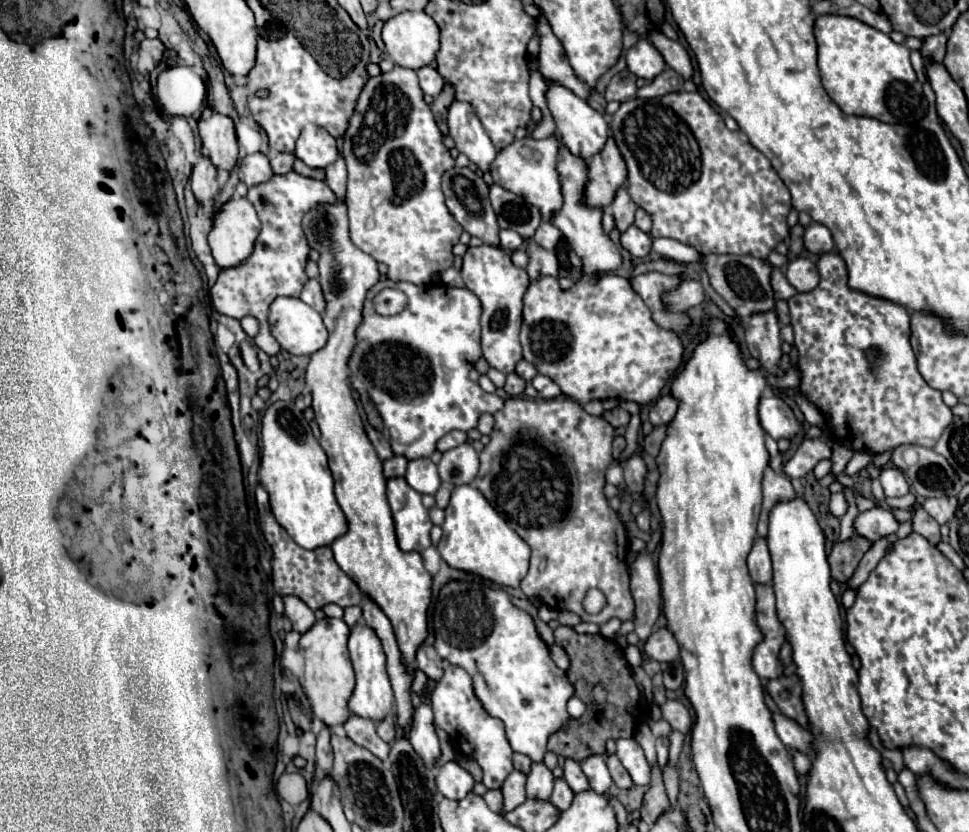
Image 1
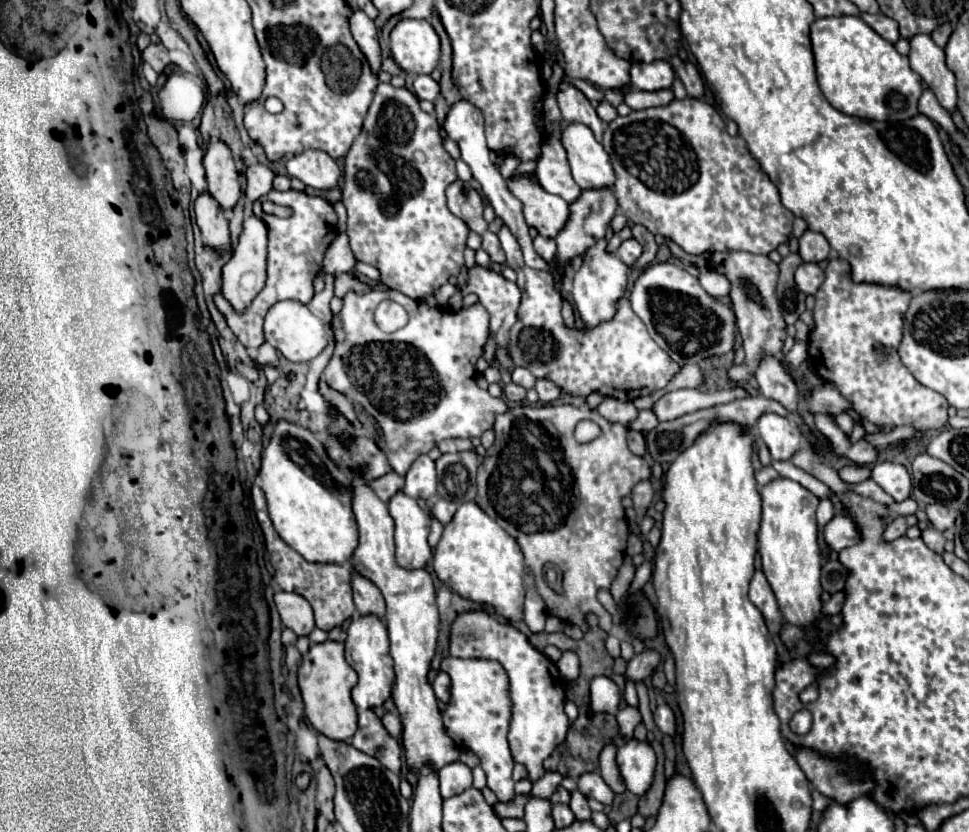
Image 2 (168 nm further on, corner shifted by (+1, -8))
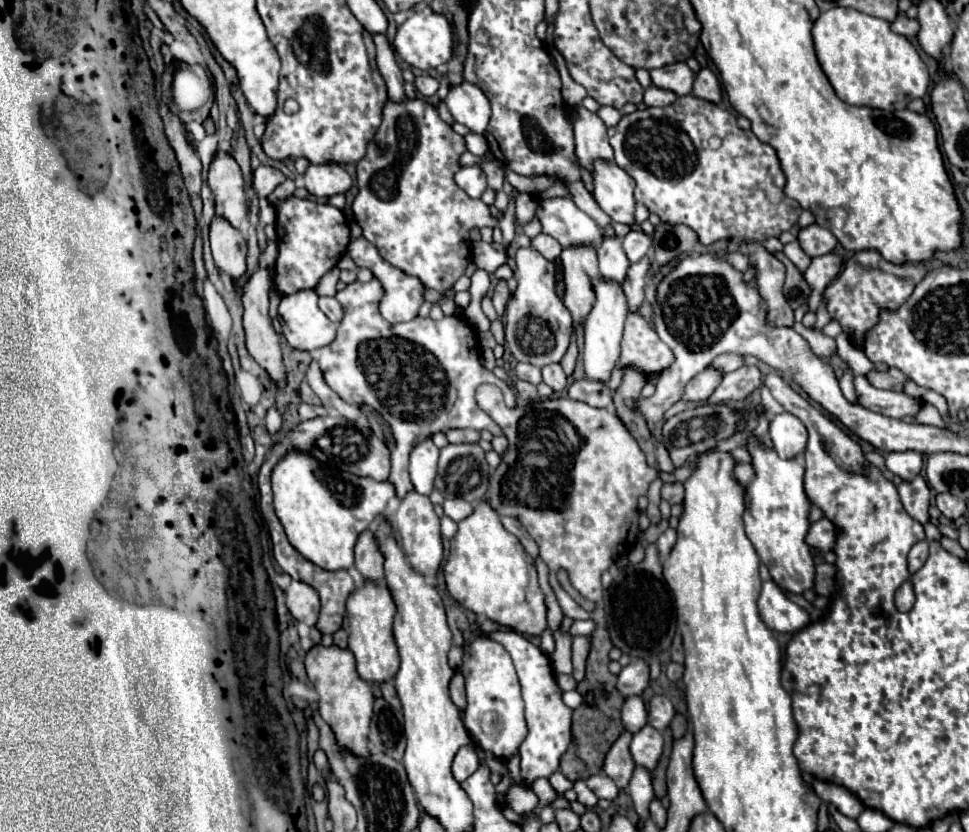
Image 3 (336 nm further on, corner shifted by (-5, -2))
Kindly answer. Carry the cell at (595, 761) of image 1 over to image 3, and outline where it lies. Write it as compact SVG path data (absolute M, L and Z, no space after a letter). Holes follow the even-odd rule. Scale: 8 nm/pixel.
M596 774L590 776L586 780L588 788L598 796L598 798L606 798L606 800L614 800L618 796L618 786L606 776L606 774Z

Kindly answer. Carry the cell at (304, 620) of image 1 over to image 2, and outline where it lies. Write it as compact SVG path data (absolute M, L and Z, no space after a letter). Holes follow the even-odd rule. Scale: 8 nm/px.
M276 592L274 602L286 628L290 628L296 636L310 636L314 630L314 612L302 596L294 592Z

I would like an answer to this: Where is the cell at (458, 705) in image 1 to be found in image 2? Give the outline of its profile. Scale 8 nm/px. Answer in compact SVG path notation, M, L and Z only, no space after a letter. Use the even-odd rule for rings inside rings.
M444 658L440 664L452 680L450 702L442 712L444 730L454 740L460 750L472 750L480 758L480 768L488 776L488 788L498 796L498 800L508 802L514 798L512 780L512 754L508 750L508 720L510 720L510 698L508 698L508 678L504 668L492 660L462 660Z

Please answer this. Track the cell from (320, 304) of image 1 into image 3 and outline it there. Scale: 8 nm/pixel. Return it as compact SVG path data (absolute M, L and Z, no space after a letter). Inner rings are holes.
M322 296L320 298L320 310L332 320L332 322L340 322L342 318L342 306L336 298L330 298L330 296Z

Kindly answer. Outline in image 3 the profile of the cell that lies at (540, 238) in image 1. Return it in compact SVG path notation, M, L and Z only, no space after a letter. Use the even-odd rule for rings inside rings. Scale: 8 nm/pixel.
M548 234L534 236L532 238L532 248L538 250L548 260L556 260L560 256L560 252L562 252L562 246L552 236L548 236Z

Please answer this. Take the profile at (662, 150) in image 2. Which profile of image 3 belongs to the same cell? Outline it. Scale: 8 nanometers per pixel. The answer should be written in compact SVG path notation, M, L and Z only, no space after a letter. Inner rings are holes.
M680 96L666 108L636 110L634 114L622 116L616 126L608 128L608 136L616 164L636 180L636 202L644 204L652 214L658 214L662 222L690 226L704 244L722 238L764 240L766 236L778 236L780 232L790 230L798 222L802 208L796 200L784 194L786 176L780 168L776 150L760 142L752 130L738 128L734 114L712 102L696 96ZM712 136L722 140L718 148L708 146L708 138Z

